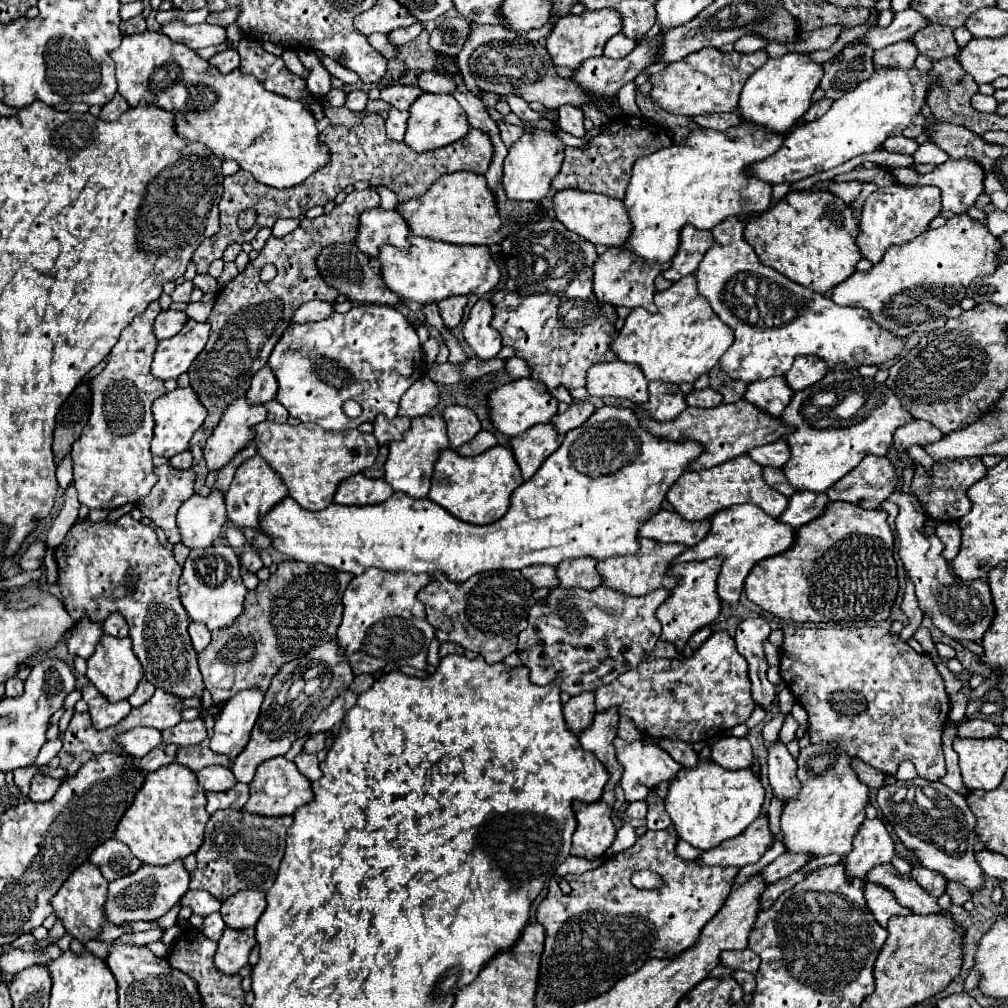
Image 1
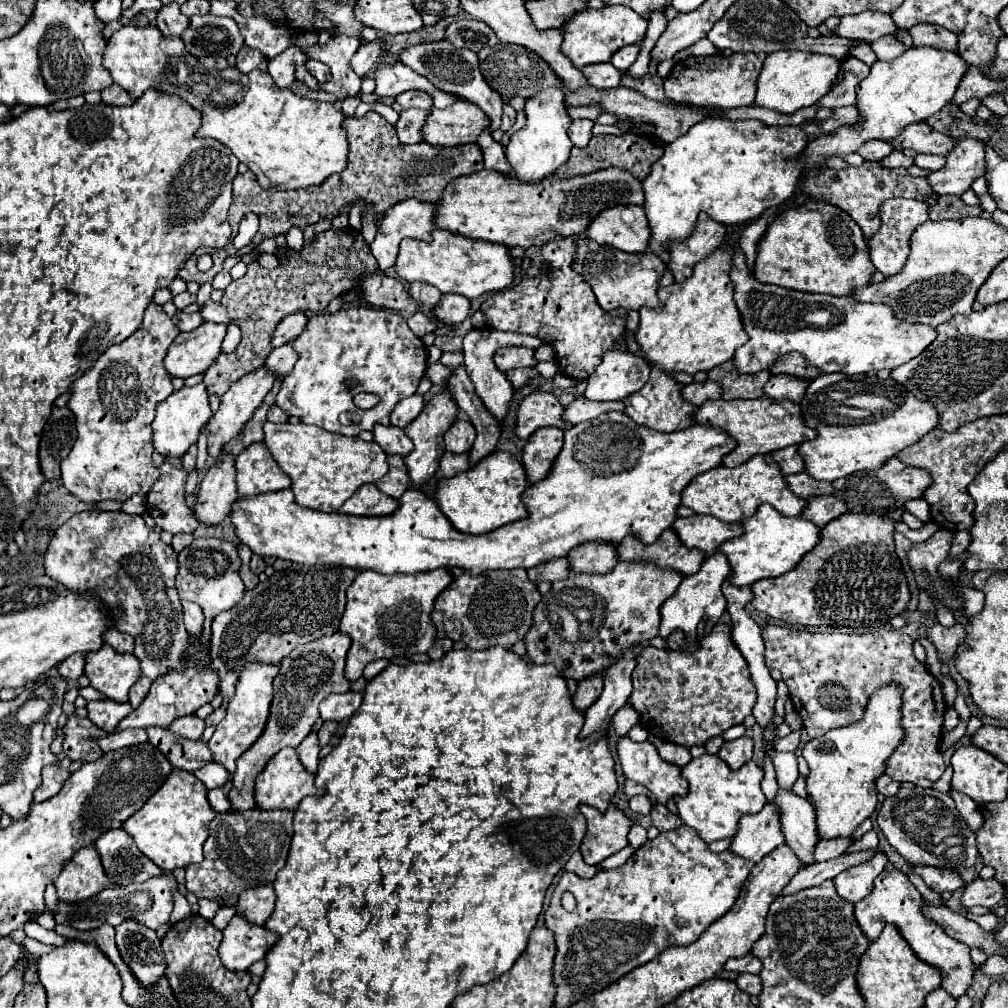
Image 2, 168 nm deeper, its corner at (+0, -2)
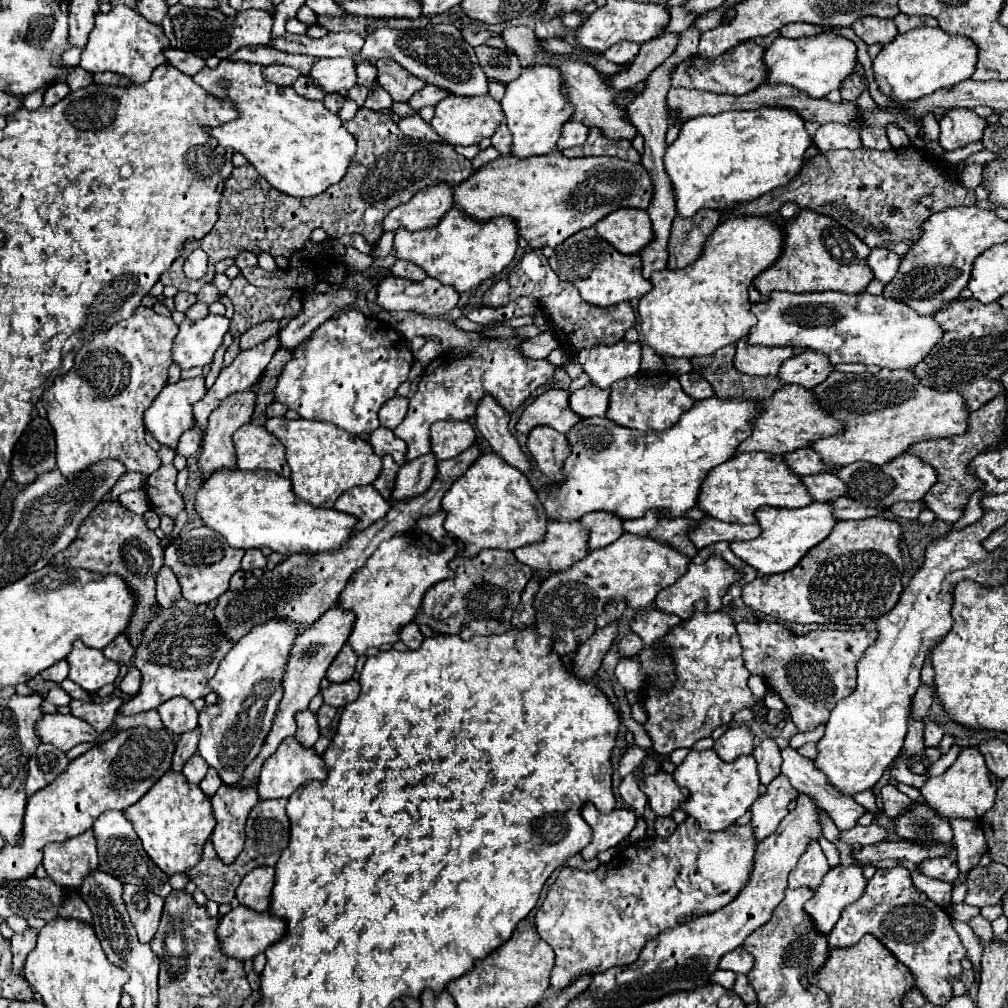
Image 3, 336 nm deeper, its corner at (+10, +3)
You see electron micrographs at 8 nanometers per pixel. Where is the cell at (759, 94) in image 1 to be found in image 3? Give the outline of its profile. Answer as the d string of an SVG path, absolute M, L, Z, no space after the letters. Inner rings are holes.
M834 32L798 40L780 36L764 52L768 84L788 84L800 92L806 92L812 98L824 98L828 92L838 90L842 78L854 72L854 64L856 64L856 44L842 36L836 36Z

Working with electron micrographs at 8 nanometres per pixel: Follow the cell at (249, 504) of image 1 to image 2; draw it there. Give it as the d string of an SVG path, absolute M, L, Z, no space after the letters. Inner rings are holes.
M262 441L252 443L236 457L236 481L240 497L290 487L288 475L278 469L276 459L272 459L272 453Z

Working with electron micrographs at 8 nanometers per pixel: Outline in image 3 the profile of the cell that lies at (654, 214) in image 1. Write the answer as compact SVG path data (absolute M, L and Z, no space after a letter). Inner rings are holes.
M744 110L744 112L722 112L718 116L698 116L690 118L682 124L678 138L668 144L664 156L664 168L672 182L676 212L682 218L690 218L696 210L712 208L718 212L726 212L742 202L752 202L762 194L786 186L794 174L798 174L804 152L812 144L802 118L790 110Z

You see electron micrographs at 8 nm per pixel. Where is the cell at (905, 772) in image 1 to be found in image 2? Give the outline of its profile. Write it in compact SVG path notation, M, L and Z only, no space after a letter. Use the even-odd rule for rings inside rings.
M950 791L950 797L954 799L956 809L960 811L960 815L962 815L964 821L968 823L968 827L976 833L976 831L982 827L982 823L984 823L980 807L978 807L972 799L966 799L966 795L960 795L960 793L956 793L956 791Z

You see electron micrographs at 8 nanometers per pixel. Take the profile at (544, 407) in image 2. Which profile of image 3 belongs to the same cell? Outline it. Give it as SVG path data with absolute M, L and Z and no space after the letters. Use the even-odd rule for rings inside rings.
M550 388L524 408L520 420L516 422L516 430L528 434L534 426L544 424L566 434L578 420L580 418L568 410L568 392Z

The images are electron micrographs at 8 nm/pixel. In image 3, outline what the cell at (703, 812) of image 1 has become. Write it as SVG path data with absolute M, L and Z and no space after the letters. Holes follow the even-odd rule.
M690 750L690 754L684 758L680 766L674 770L674 780L678 786L686 788L690 792L688 800L680 804L680 808L692 816L704 830L718 832L732 826L740 816L748 812L752 802L760 796L758 786L758 770L754 756L742 756L734 762L722 762L714 750Z

